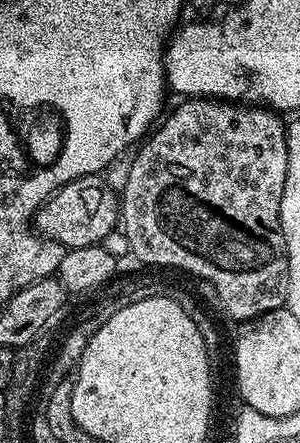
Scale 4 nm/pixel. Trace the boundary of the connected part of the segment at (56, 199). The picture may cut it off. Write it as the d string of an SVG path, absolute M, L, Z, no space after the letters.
M103 174L98 175L87 175L86 177L78 177L74 181L70 181L66 185L62 185L57 191L54 192L49 199L44 200L44 204L40 206L34 216L34 227L39 234L43 235L45 239L53 239L55 243L60 243L65 249L69 247L94 247L105 242L104 238L111 233L112 230L117 230L118 224L120 223L120 195L111 187L110 184L104 180L105 176Z

